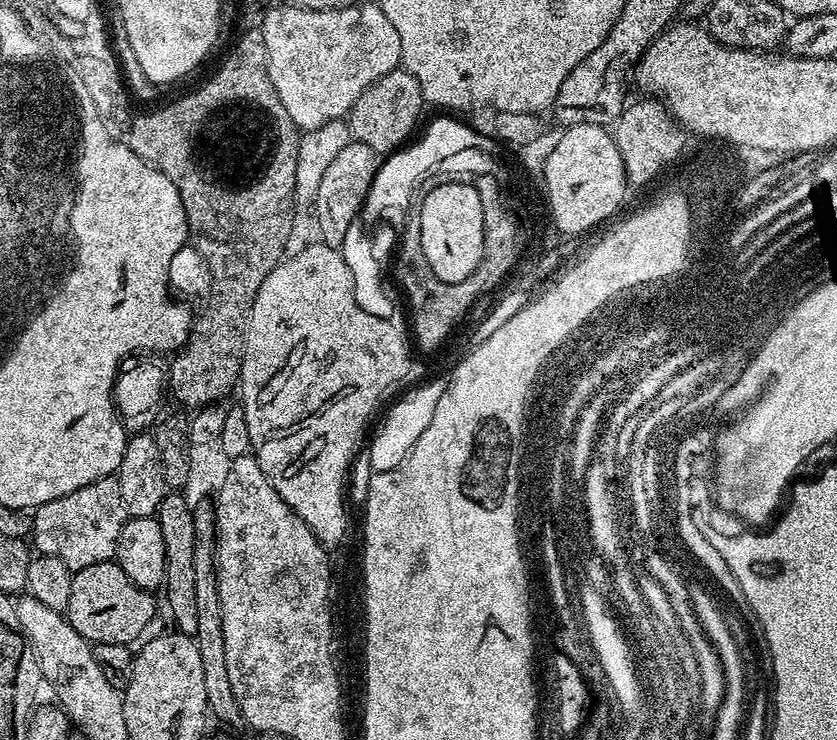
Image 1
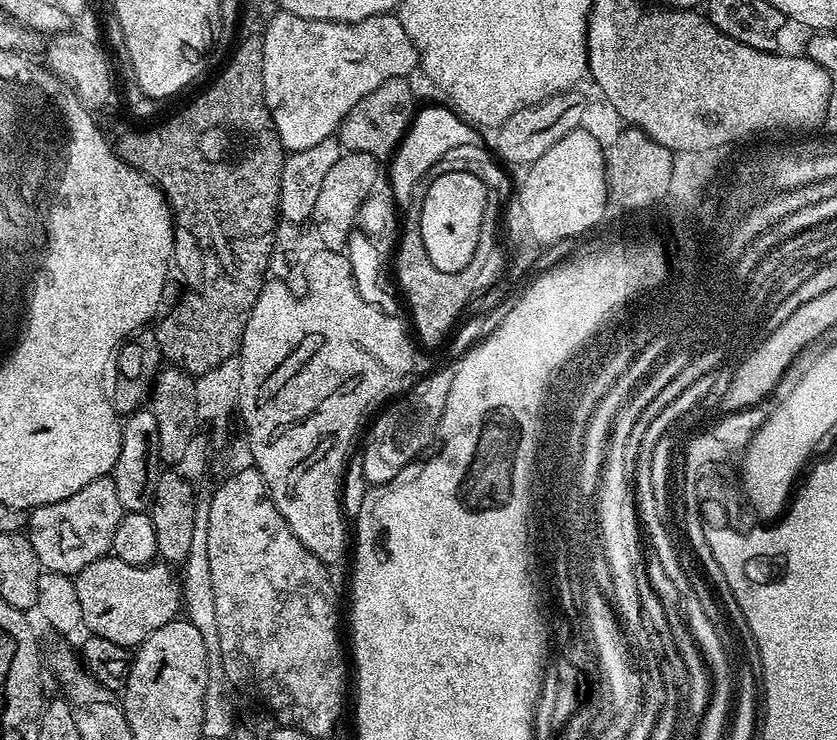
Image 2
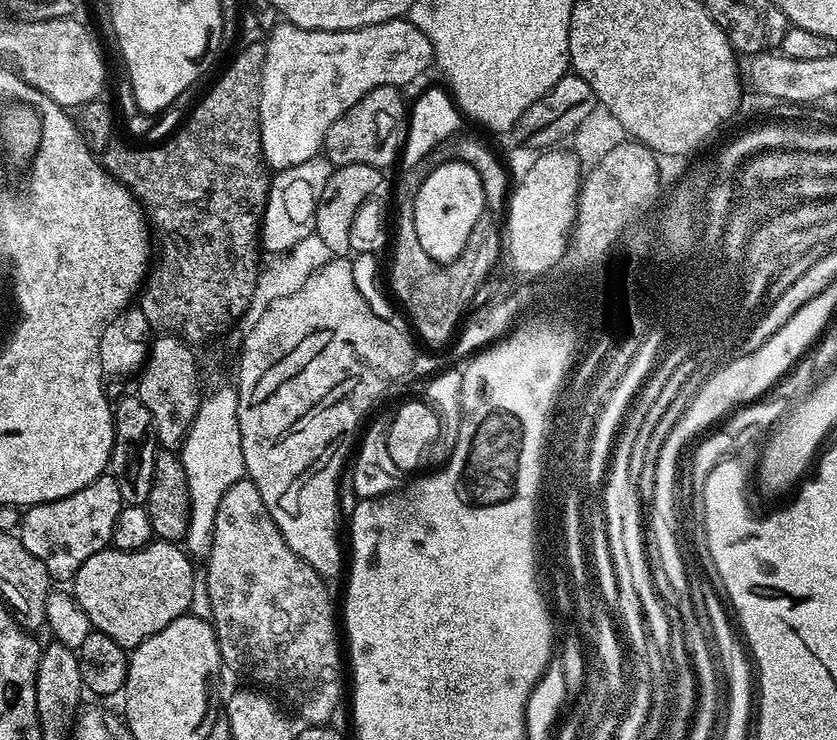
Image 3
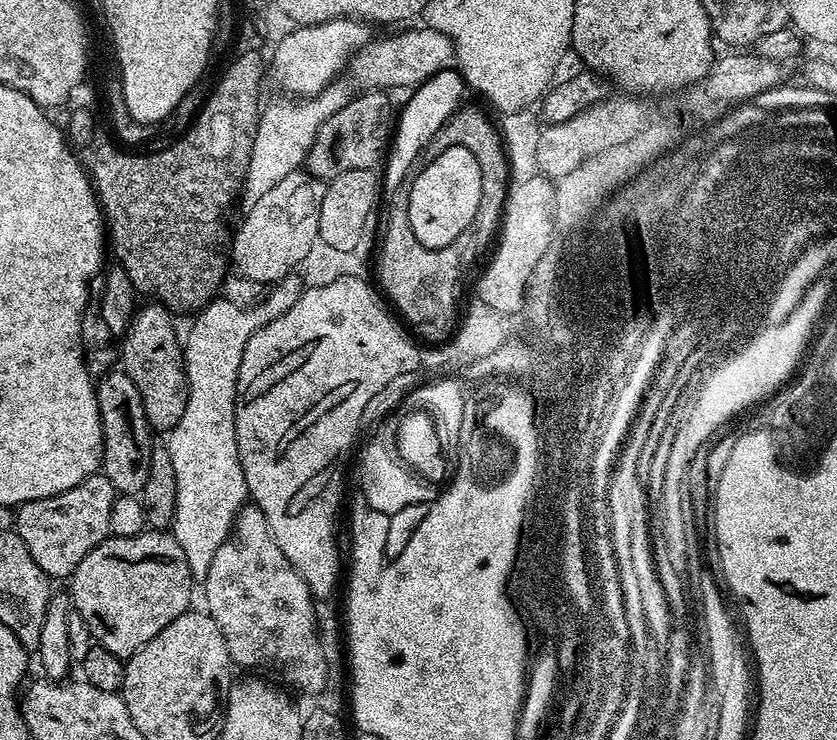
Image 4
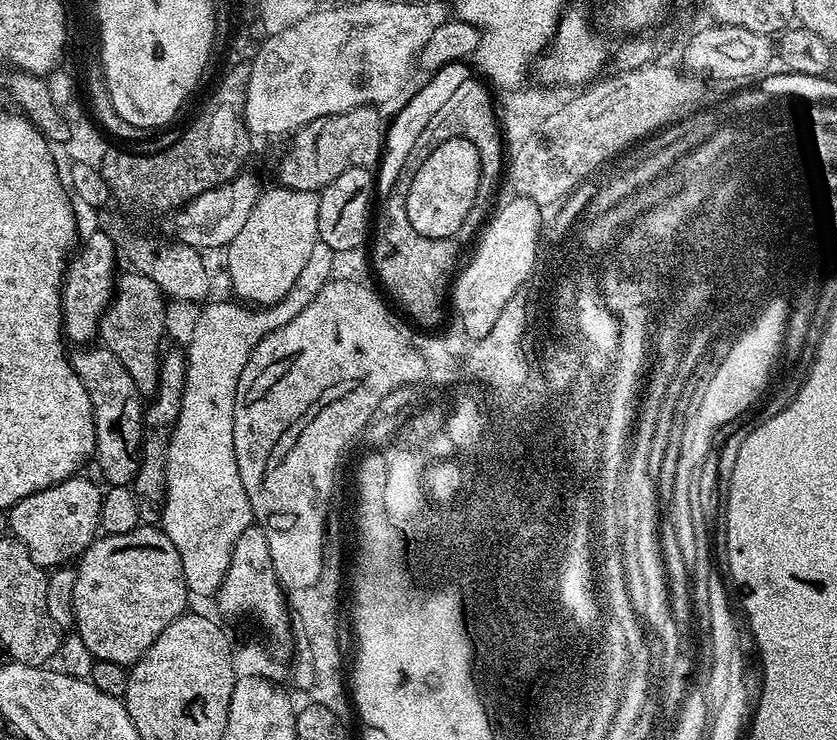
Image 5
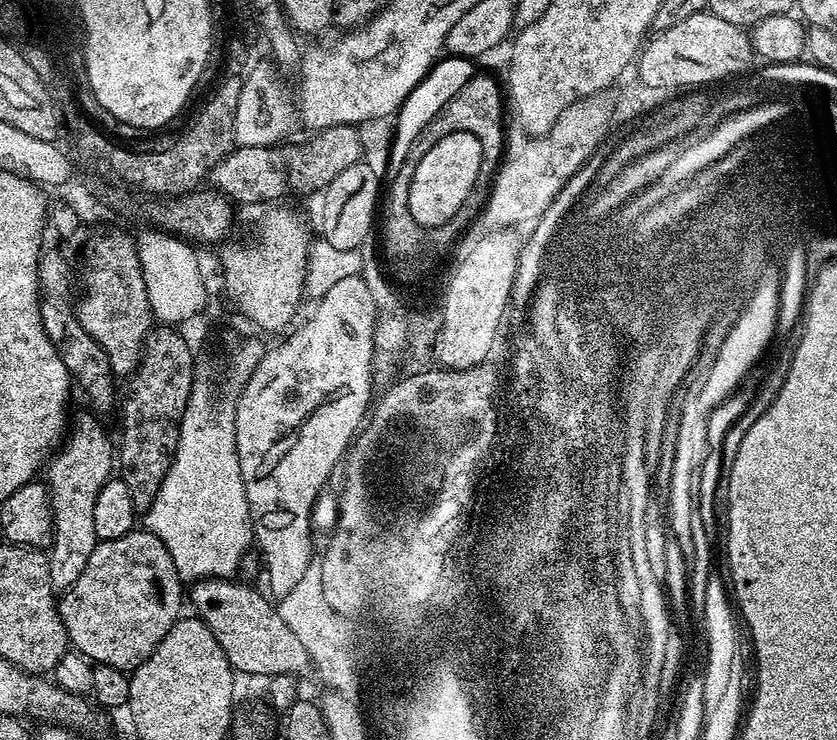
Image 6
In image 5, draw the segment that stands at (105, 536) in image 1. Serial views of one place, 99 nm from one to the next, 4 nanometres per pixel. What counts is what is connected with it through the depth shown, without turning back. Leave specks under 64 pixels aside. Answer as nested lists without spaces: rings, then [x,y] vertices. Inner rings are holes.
[[[77,474],[68,477],[61,484],[55,484],[46,490],[30,494],[19,500],[14,507],[7,509],[11,535],[20,540],[22,546],[26,546],[26,550],[30,550],[30,558],[34,558],[38,567],[45,570],[55,570],[67,565],[80,557],[90,547],[93,540],[97,539],[100,532],[100,511],[102,510],[102,502],[100,501],[102,488],[99,483],[97,484],[92,480],[87,480],[84,474]]]

